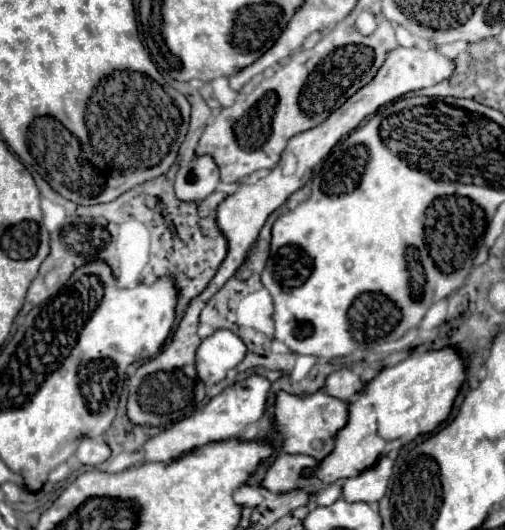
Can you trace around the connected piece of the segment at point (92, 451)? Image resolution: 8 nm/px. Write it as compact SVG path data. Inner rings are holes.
M81 438L81 444L75 456L85 466L99 466L111 456L111 450L101 438Z

